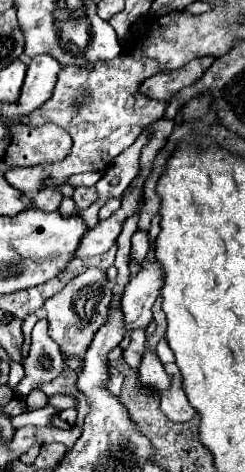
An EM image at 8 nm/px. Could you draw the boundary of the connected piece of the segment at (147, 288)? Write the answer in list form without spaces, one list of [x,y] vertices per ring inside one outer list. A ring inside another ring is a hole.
[[[147,255],[141,271],[131,279],[125,289],[121,311],[125,317],[125,331],[131,335],[137,329],[145,329],[153,319],[153,303],[163,287],[163,271],[153,255]]]

